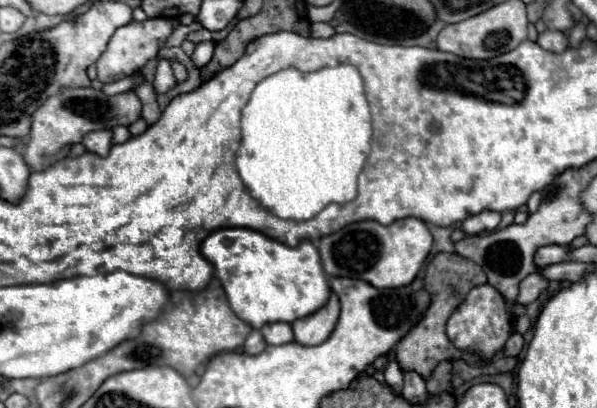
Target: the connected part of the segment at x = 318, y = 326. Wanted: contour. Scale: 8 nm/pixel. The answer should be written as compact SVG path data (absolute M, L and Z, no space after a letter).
M333 293L329 299L329 305L321 307L321 311L317 311L317 313L313 313L305 319L297 319L293 323L295 343L305 345L305 347L313 347L313 345L327 341L331 331L335 329L337 319L339 319L339 299Z

